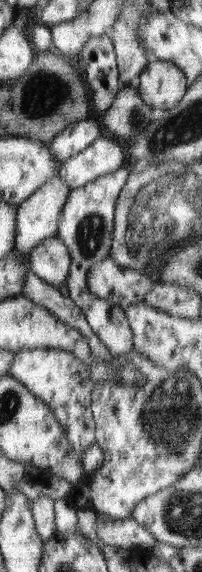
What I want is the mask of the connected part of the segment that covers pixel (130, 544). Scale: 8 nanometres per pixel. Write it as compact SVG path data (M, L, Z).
M134 518L104 520L97 523L98 537L108 545L124 549L149 548L157 545L157 539Z

